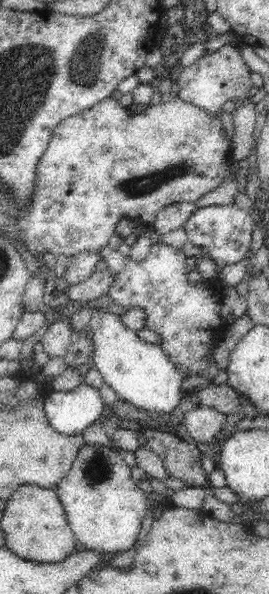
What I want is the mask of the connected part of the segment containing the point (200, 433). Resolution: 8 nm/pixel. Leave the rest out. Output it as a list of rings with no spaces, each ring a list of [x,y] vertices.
[[[199,406],[198,409],[188,412],[182,424],[187,428],[193,441],[209,443],[213,437],[220,437],[227,417],[211,407]]]

